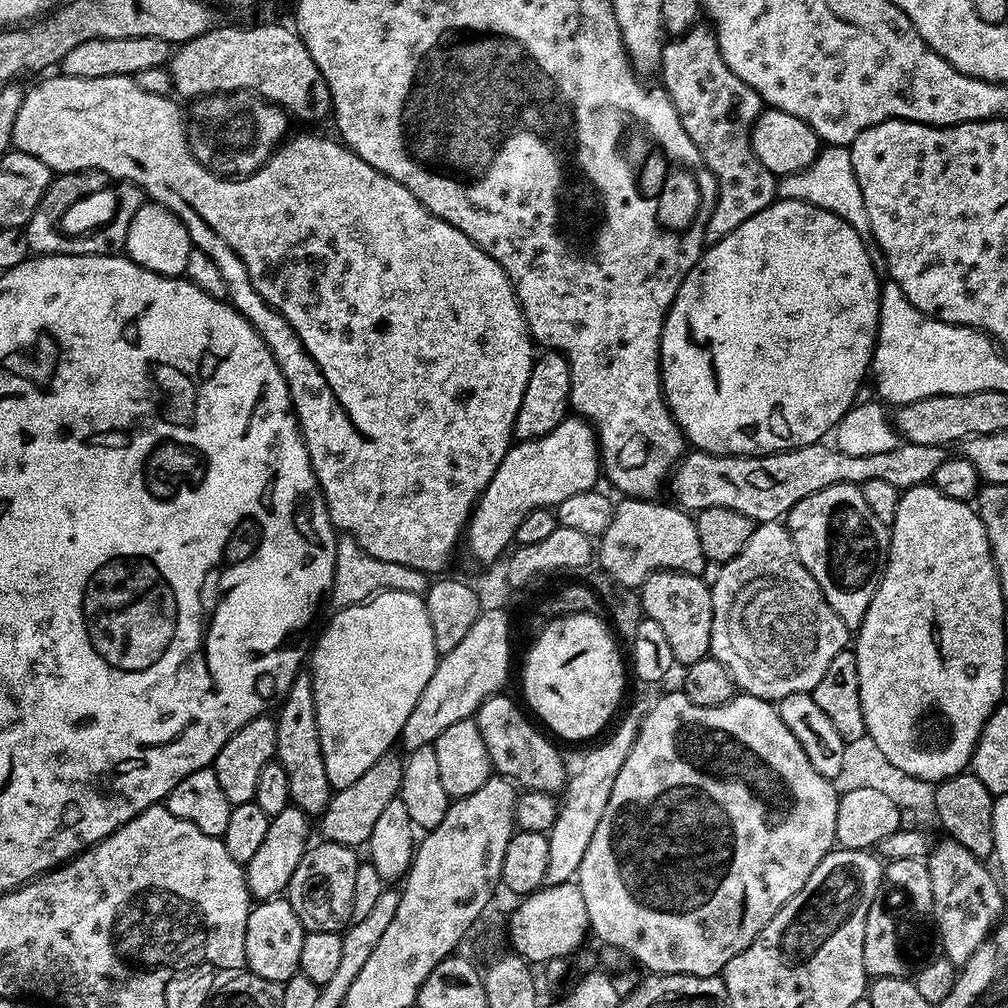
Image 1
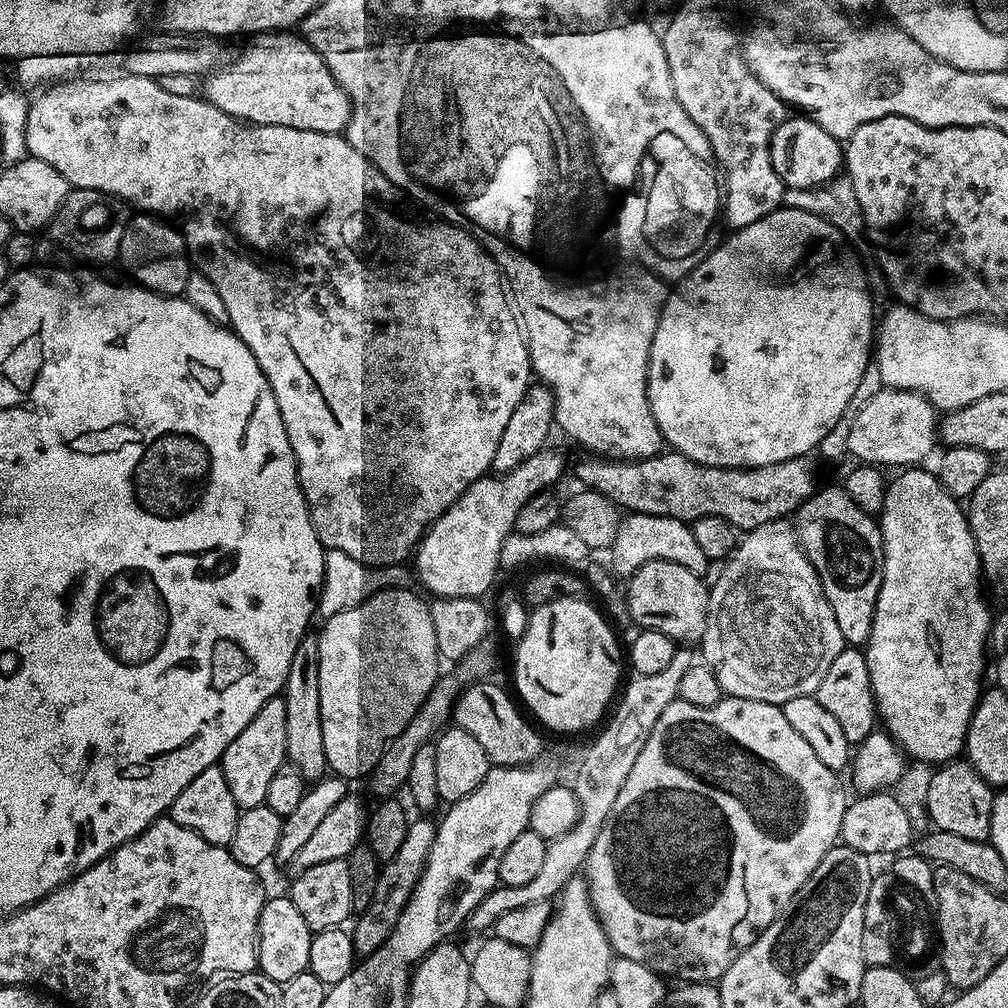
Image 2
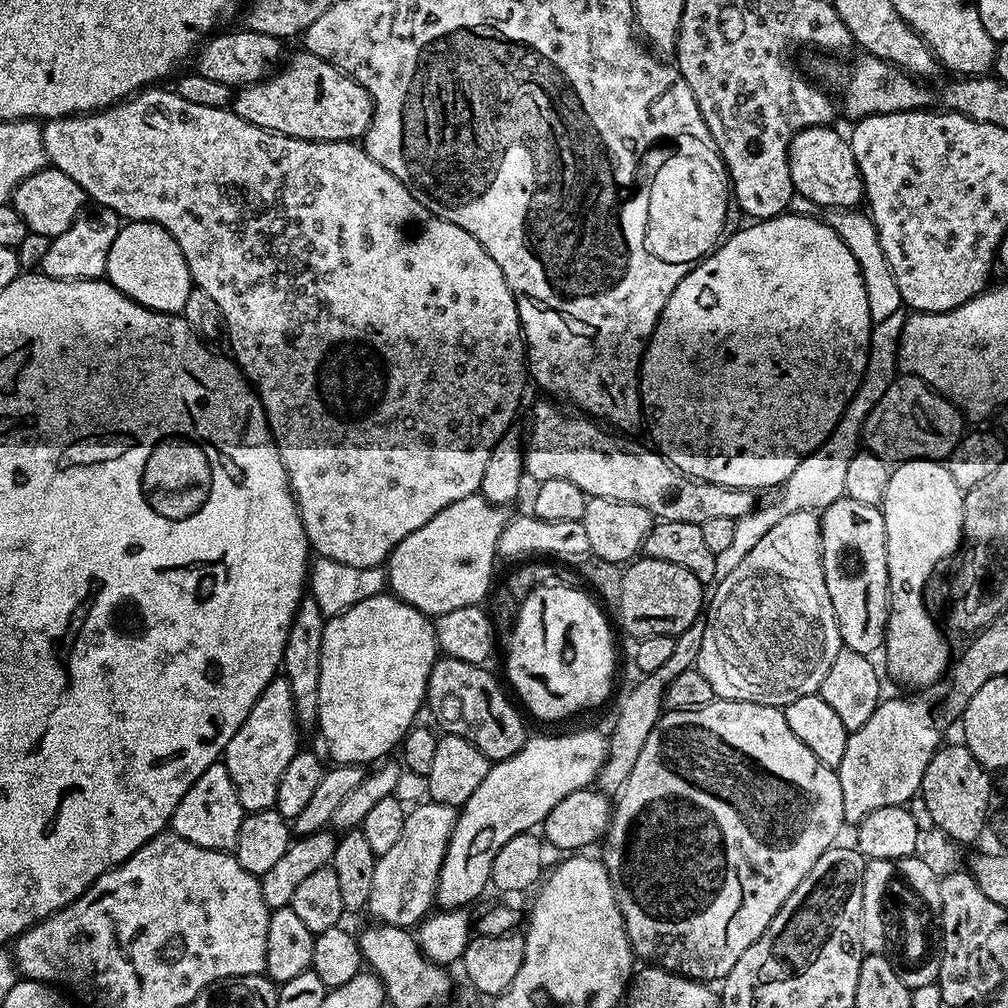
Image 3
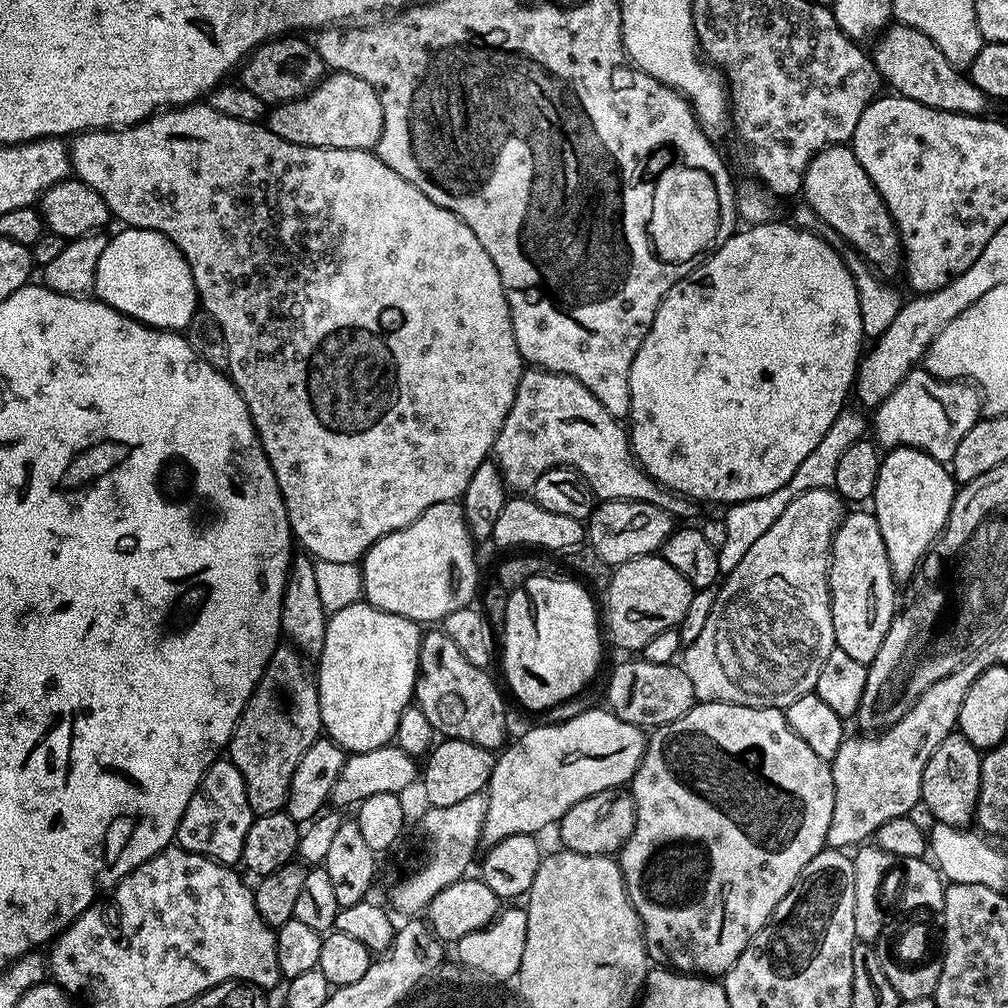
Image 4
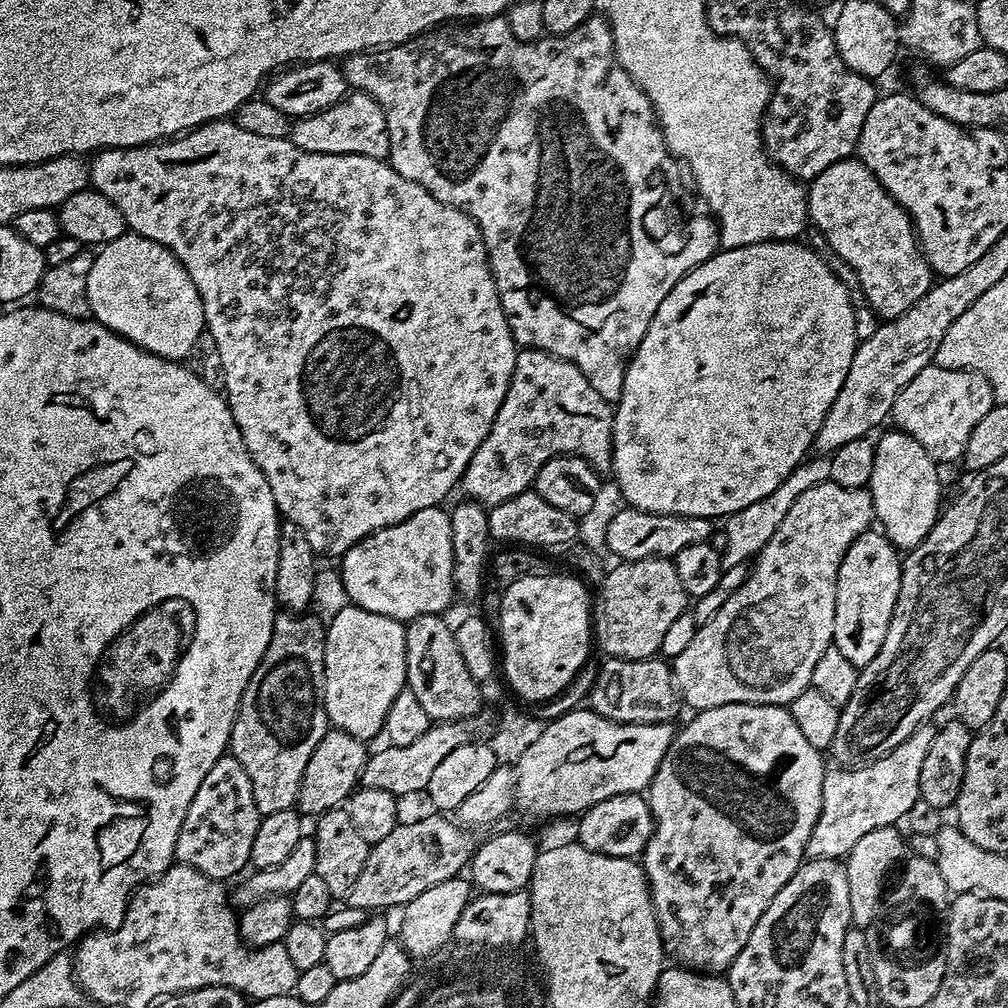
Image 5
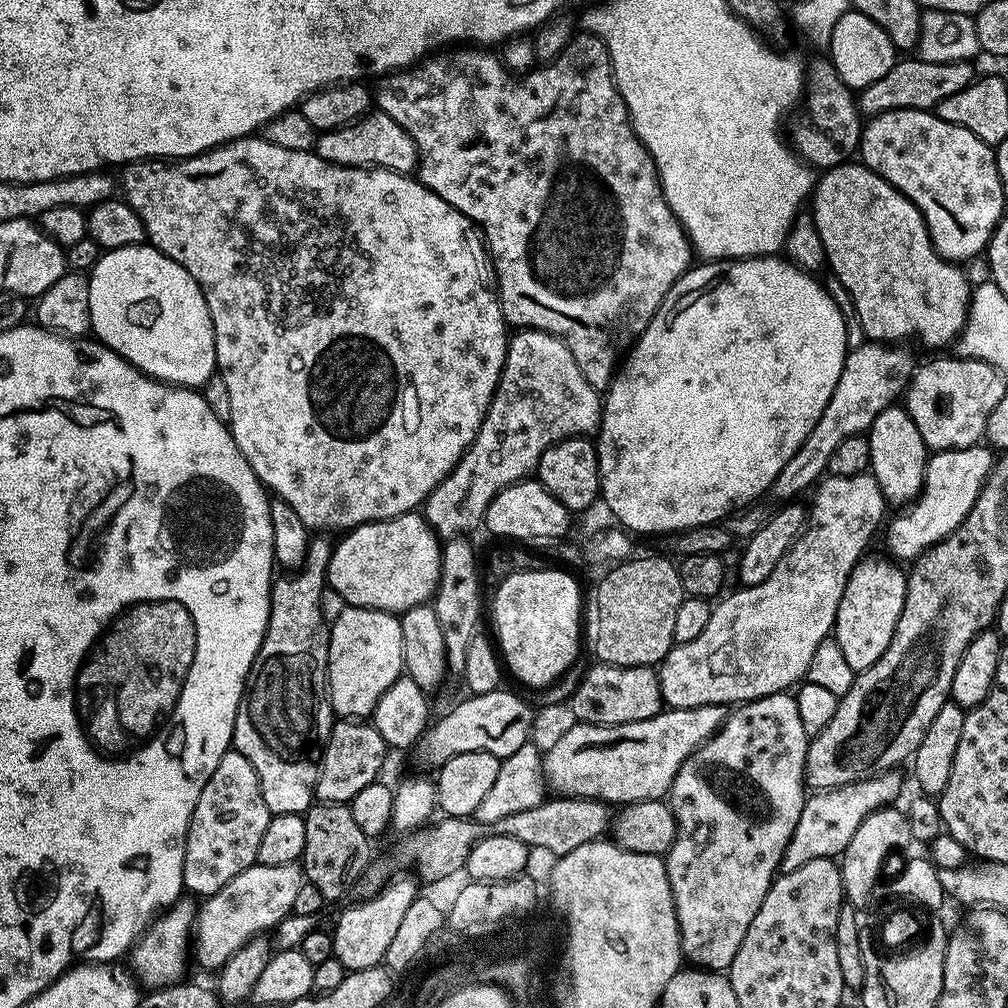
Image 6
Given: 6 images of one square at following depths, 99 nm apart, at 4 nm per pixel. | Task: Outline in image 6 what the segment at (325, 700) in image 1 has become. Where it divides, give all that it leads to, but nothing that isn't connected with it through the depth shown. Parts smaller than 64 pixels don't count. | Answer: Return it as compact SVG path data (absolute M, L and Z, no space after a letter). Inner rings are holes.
M348 606L330 624L328 637L328 679L326 687L333 713L340 718L371 717L378 698L394 686L394 682L404 672L404 651L402 650L402 626L400 616L391 612L379 612L377 608L353 608Z

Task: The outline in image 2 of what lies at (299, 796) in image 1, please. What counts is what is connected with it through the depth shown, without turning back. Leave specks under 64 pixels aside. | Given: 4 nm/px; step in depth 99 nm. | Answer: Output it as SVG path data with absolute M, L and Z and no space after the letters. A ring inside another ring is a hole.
M305 634L290 658L290 670L286 674L283 697L286 702L286 750L287 763L298 766L305 781L325 779L329 771L326 762L326 746L322 743L322 698L318 694L318 646L320 637Z

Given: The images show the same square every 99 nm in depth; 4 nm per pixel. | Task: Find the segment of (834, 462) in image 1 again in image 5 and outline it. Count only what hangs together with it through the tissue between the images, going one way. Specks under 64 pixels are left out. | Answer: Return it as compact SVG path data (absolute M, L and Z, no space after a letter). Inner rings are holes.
M520 348L498 418L482 446L474 450L459 491L485 506L501 504L529 491L538 470L555 456L580 456L597 472L607 473L612 466L613 415L613 405L586 382L586 374L578 366L537 348Z

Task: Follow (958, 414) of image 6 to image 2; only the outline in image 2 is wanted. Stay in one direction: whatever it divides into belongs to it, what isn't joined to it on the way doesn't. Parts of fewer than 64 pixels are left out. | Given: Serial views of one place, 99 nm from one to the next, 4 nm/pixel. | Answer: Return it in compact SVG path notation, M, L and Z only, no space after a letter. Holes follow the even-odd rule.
M883 387L870 398L850 427L849 457L861 464L920 466L938 444L938 410L920 392Z

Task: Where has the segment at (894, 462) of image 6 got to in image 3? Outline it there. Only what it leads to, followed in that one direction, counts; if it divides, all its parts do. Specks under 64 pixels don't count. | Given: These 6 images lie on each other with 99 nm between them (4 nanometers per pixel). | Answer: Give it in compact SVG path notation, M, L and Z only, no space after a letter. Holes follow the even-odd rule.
M901 460L889 471L888 481L886 482L886 494L880 501L878 507L884 513L884 525L886 526L886 558L888 559L888 625L884 630L884 647L882 649L882 657L884 656L884 664L888 667L888 672L900 684L912 688L908 690L928 690L933 686L939 685L945 679L946 673L950 668L950 661L953 659L954 652L948 649L948 640L940 633L940 628L936 625L934 617L928 613L928 608L924 605L924 587L928 584L928 579L936 572L936 567L943 560L951 561L953 557L960 551L962 543L962 506L964 505L964 492L958 486L958 482L954 482L954 478L950 478L950 470L947 463L938 460Z

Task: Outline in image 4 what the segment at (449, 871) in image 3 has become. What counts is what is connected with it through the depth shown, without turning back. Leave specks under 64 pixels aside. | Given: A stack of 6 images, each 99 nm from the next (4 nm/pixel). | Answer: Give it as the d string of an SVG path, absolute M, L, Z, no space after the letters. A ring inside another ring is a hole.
M600 708L580 712L561 724L540 724L522 733L496 756L496 765L488 779L486 818L480 835L480 843L485 849L492 848L502 842L502 838L510 838L514 834L540 834L543 828L551 824L553 827L559 822L566 810L574 806L574 802L582 802L582 798L590 798L590 794L619 788L631 781L644 757L645 729L638 724L622 722L622 718Z

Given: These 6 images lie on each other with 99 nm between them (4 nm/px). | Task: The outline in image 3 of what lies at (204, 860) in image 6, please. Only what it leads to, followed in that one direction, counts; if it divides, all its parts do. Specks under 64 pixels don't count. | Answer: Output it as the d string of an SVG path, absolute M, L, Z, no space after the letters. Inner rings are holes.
M217 762L202 770L194 786L182 794L182 802L178 802L174 810L170 828L186 838L186 842L194 842L194 846L227 852L236 847L238 830L245 815L242 802L238 802L238 790L234 790L234 782L230 782L230 770L226 770L223 762Z

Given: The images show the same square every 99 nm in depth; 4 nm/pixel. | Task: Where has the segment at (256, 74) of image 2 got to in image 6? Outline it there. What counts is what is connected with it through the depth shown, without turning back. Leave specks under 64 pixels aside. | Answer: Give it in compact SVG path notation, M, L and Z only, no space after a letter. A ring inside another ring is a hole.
M379 110L369 111L367 116L361 116L343 128L319 133L314 151L326 162L347 168L385 168L391 172L412 174L417 171L420 163L416 143L410 134L406 134L406 130L402 130L394 118Z

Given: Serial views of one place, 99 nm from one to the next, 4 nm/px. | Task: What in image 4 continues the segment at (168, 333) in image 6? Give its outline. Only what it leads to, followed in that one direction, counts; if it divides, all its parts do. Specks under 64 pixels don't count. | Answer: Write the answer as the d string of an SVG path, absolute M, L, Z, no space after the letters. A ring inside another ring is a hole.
M124 226L119 230L98 260L95 295L123 316L152 328L166 328L170 332L187 329L198 311L198 297L192 271L178 246L149 228Z

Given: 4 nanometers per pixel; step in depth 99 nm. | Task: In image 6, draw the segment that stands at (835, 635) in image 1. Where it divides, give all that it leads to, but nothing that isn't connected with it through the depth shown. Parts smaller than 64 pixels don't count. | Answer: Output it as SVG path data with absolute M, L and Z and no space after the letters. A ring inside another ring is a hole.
M871 471L853 476L825 475L815 485L811 496L812 508L810 504L806 527L782 562L774 566L774 574L770 574L766 582L758 582L758 586L740 586L733 596L725 595L719 601L721 604L713 607L706 630L702 630L694 642L673 646L668 657L660 661L658 671L662 698L668 708L693 708L707 704L732 706L737 702L761 700L775 692L787 692L807 677L814 650L818 650L821 642L829 639L833 631L838 602L842 602L846 582L854 566L869 551L872 535L879 528L881 531L886 520L886 501Z

